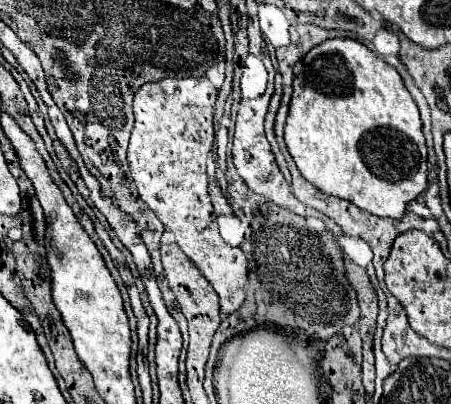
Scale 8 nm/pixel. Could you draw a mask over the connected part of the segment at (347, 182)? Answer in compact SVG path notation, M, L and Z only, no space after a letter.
M338 37L338 39L330 39L324 41L316 47L312 47L306 57L302 59L302 73L298 73L294 77L294 93L292 93L292 101L290 101L290 111L288 111L288 119L286 119L286 127L284 127L284 141L286 147L298 167L298 171L302 173L302 177L306 181L310 181L314 187L318 187L322 193L326 195L334 195L340 199L346 199L350 203L354 203L356 207L360 207L362 211L368 211L372 215L378 217L392 217L392 219L400 219L406 213L406 205L410 201L414 201L426 187L426 175L428 175L428 167L426 167L426 143L424 143L424 135L422 135L422 121L420 121L420 113L418 107L414 103L414 99L410 97L410 93L406 91L398 71L394 67L390 67L384 59L380 59L378 55L374 55L364 43L350 39L350 37Z

